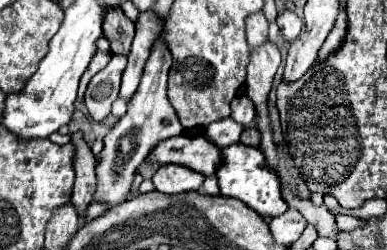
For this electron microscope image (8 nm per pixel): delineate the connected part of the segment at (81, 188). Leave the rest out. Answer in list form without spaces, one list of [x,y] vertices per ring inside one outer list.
[[[81,133],[71,135],[71,141],[77,145],[77,181],[73,187],[71,203],[77,209],[81,221],[85,221],[87,207],[93,203],[97,177],[95,177],[95,159],[87,143],[81,139]]]

